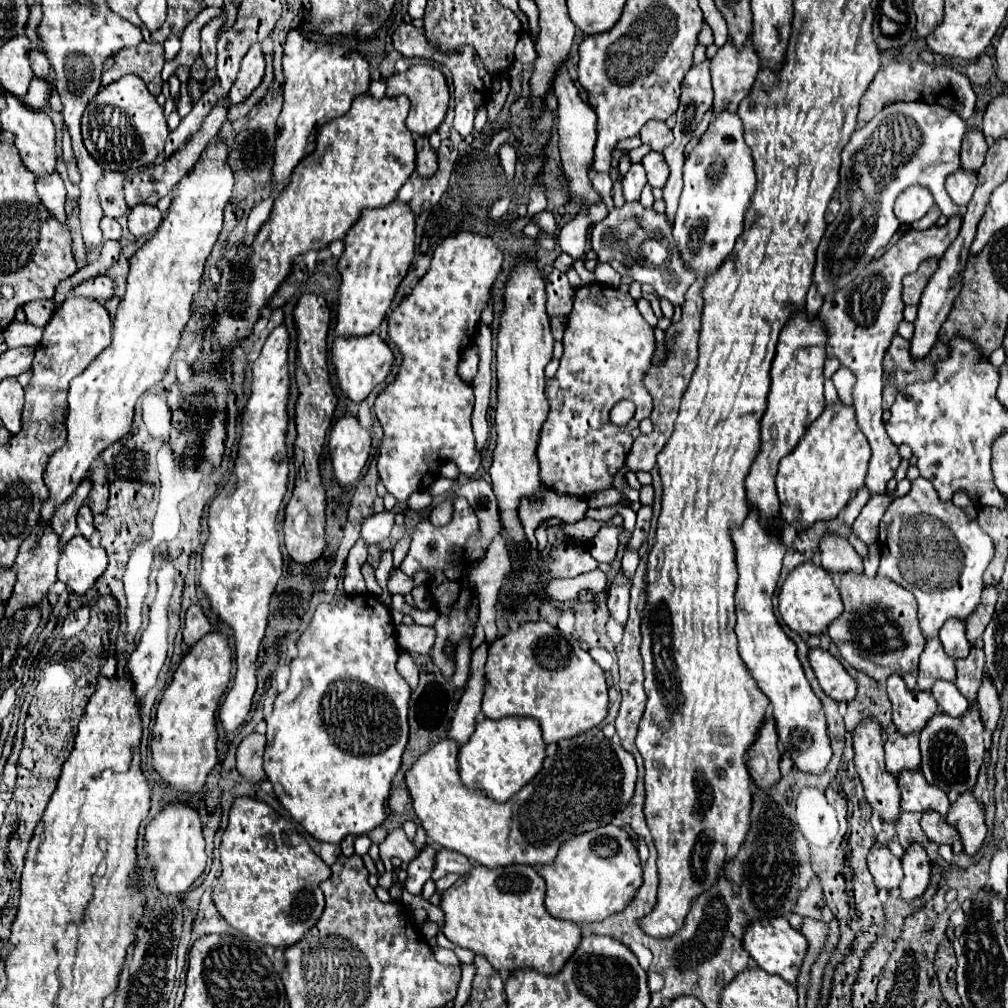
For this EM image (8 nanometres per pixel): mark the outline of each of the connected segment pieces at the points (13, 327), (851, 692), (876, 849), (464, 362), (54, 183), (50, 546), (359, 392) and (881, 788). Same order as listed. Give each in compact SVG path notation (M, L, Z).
M12 321L10 327L6 327L2 331L4 335L4 341L10 349L14 347L36 347L42 339L42 329L40 327L32 327L30 323L18 323L18 321Z
M810 649L808 659L826 695L830 695L834 701L846 703L856 697L856 681L834 655L830 655L826 649Z
M874 843L868 855L868 869L874 877L878 889L892 891L900 885L902 879L902 865L900 859L892 855L892 851L880 843Z
M470 347L464 351L462 359L460 359L460 377L466 381L466 383L472 383L476 371L478 371L478 347Z
M50 175L48 179L40 179L36 181L36 191L40 193L42 203L46 205L46 209L50 211L50 215L54 219L58 219L58 223L66 223L66 213L64 213L64 201L66 201L66 189L64 189L64 181L60 175Z
M48 527L48 531L40 537L38 545L34 549L28 551L28 541L24 541L20 545L18 557L16 557L16 585L12 591L12 597L6 605L6 619L12 617L16 611L26 609L26 607L38 607L40 601L46 597L50 585L56 581L56 563L58 563L58 539L54 535L54 531Z
M376 333L362 335L362 337L336 337L332 345L332 363L336 367L342 393L348 399L360 403L368 397L368 393L376 385L384 383L386 377L390 375L392 365L394 365L394 351Z
M864 719L858 723L858 727L852 731L852 741L854 741L854 763L856 771L860 775L860 781L866 791L866 799L872 805L872 809L880 815L882 821L896 823L900 815L900 789L896 785L896 777L886 771L884 765L884 741L882 741L882 727L876 719Z

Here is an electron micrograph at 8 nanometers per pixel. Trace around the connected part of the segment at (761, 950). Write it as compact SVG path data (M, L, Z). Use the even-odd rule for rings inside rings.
M776 917L776 919L748 923L746 933L744 933L744 949L758 963L758 967L764 969L766 973L780 975L784 981L796 983L802 959L804 959L806 949L808 949L808 943L806 943L804 935L800 931L792 929L784 917Z

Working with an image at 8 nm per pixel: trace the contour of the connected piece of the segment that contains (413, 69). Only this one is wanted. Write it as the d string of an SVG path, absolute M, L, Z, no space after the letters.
M416 63L416 65L410 65L410 69L404 71L404 73L390 75L388 81L386 81L386 85L388 85L386 87L386 95L388 97L406 95L410 99L412 107L410 107L410 113L408 113L408 119L406 119L406 127L408 127L408 131L414 137L430 135L432 131L436 131L440 127L440 123L446 117L450 95L448 95L446 79L444 79L444 75L438 69L434 69L428 63Z

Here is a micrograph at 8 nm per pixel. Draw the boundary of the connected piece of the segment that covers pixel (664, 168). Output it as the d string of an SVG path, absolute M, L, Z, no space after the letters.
M650 151L644 159L642 159L642 165L646 167L646 173L648 173L648 183L652 187L664 187L666 181L668 181L668 165L664 161L664 155L658 153L658 151Z

